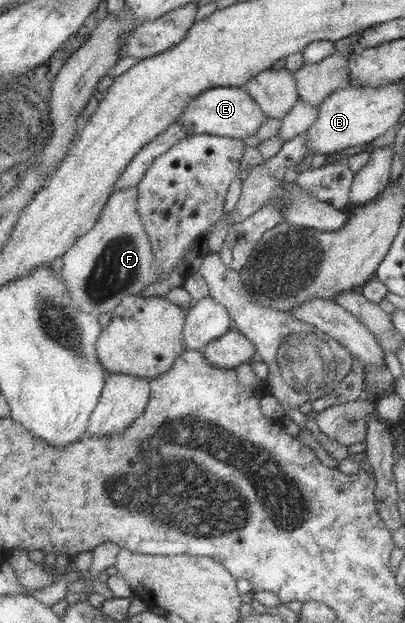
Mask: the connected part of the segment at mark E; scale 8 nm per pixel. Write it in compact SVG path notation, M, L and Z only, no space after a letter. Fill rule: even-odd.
M209 87L200 92L186 107L178 114L178 119L170 124L161 134L158 134L145 144L134 157L130 159L121 172L117 182L114 182L113 191L121 190L130 186L136 186L140 178L143 178L145 171L149 168L154 158L165 153L169 148L182 138L192 134L214 134L220 137L236 138L241 140L251 136L265 122L266 114L259 108L259 105L241 87Z

